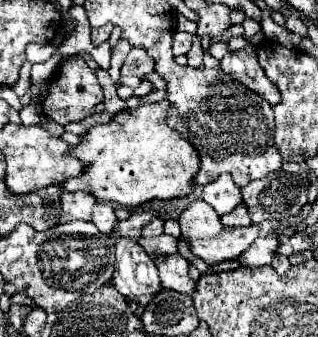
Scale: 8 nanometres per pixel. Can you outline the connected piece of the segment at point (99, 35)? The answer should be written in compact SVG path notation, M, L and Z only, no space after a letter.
M105 25L105 27L101 27L101 29L91 29L91 41L93 41L93 45L105 43L105 41L109 39L111 31L113 31L111 25Z

